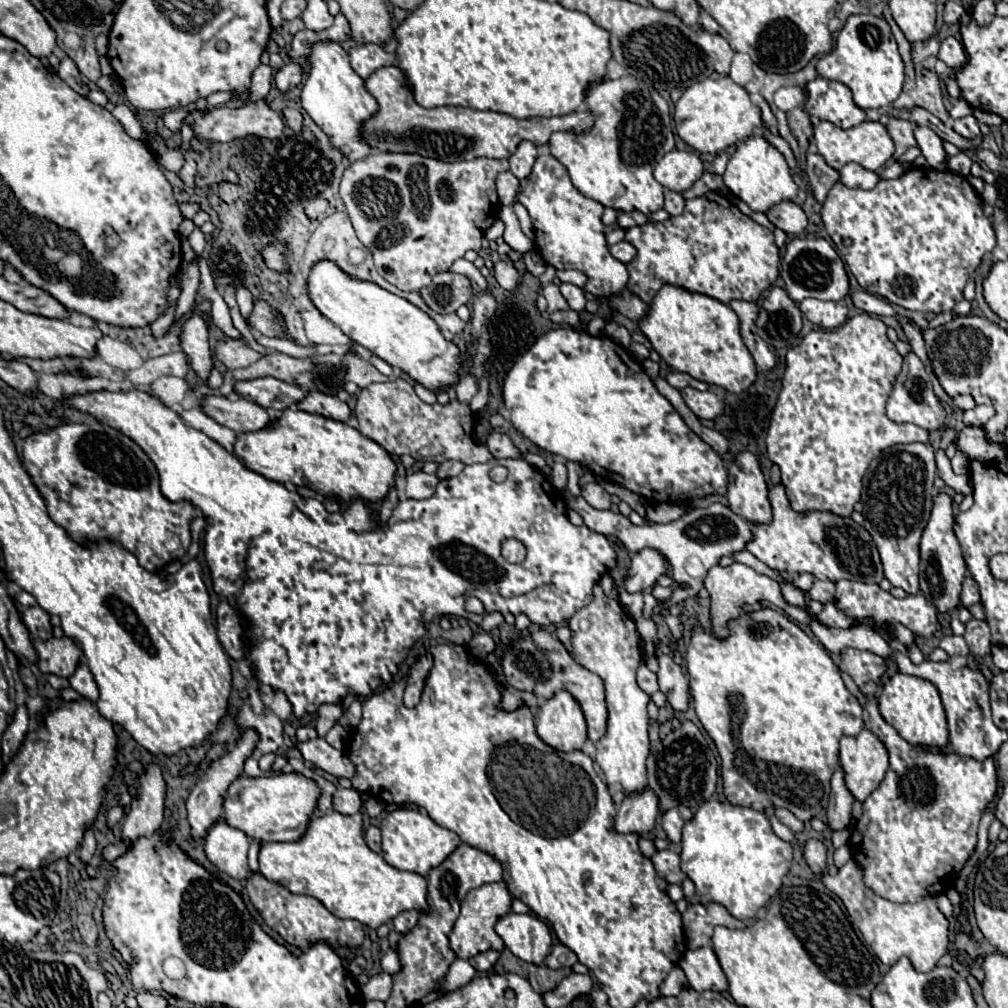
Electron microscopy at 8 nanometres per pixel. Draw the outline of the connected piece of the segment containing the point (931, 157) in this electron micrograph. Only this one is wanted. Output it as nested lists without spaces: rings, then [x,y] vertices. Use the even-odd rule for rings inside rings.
[[[917,127],[915,129],[915,139],[917,139],[917,145],[921,149],[921,155],[927,159],[927,165],[931,169],[943,171],[945,163],[947,163],[947,153],[943,149],[941,137],[929,127]]]

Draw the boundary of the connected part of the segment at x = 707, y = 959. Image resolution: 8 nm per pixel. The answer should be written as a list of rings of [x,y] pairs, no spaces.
[[[699,947],[685,951],[679,967],[683,969],[689,985],[695,991],[727,991],[727,979],[719,965],[719,959],[711,947]]]

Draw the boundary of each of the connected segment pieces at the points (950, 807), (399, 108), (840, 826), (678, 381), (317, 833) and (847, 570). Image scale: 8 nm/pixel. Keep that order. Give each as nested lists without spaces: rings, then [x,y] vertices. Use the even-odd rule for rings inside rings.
[[[847,647],[841,651],[839,669],[847,673],[863,695],[863,707],[869,713],[869,723],[865,725],[873,731],[881,743],[889,751],[889,771],[881,783],[863,803],[863,817],[857,821],[857,827],[849,839],[849,849],[853,859],[863,867],[865,885],[871,887],[879,897],[895,901],[895,903],[913,903],[921,897],[933,895],[937,891],[949,889],[955,881],[959,871],[963,869],[967,857],[973,853],[977,845],[977,825],[987,809],[989,801],[995,797],[997,791],[997,771],[993,759],[985,759],[983,763],[961,757],[961,755],[943,755],[931,753],[923,749],[923,755],[915,755],[915,747],[909,745],[905,739],[897,735],[897,731],[885,723],[877,707],[877,687],[887,671],[887,661],[871,651],[859,651]]]
[[[397,65],[377,69],[365,81],[365,87],[379,101],[379,111],[365,123],[363,137],[371,147],[379,151],[419,153],[423,157],[433,157],[439,161],[475,159],[479,155],[493,159],[509,159],[509,155],[513,155],[521,141],[531,141],[533,145],[541,147],[549,143],[549,135],[555,131],[583,135],[585,131],[589,131],[589,127],[593,127],[593,115],[589,115],[589,109],[551,119],[515,119],[497,111],[477,111],[463,107],[423,109],[415,103],[405,73]]]
[[[837,767],[831,777],[831,799],[827,807],[827,821],[833,831],[847,829],[851,819],[851,805],[853,805],[853,795],[845,787],[841,767]]]
[[[671,371],[671,373],[667,375],[667,381],[669,381],[669,385],[673,385],[673,387],[679,389],[679,391],[685,389],[685,387],[693,387],[693,389],[699,389],[699,391],[707,391],[707,389],[709,389],[707,383],[697,381],[697,379],[693,379],[691,375],[679,373],[679,371]]]
[[[361,793],[363,805],[357,815],[321,815],[313,817],[305,835],[293,843],[265,843],[259,851],[259,871],[285,885],[291,893],[319,899],[339,919],[355,919],[377,929],[389,923],[401,911],[429,911],[427,879],[417,873],[391,867],[379,853],[371,851],[363,837],[363,815],[369,793]]]
[[[771,485],[769,499],[773,507],[773,523],[753,525],[755,539],[747,545],[757,559],[779,573],[811,573],[815,579],[833,583],[839,579],[881,583],[885,575],[881,571],[877,547],[871,535],[853,519],[843,519],[823,511],[813,511],[809,515],[795,513],[789,507],[783,485]]]

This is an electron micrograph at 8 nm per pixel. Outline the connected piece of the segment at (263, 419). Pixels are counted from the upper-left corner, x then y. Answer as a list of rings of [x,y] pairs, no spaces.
[[[207,397],[203,401],[203,411],[217,423],[233,429],[235,433],[261,431],[269,427],[275,419],[263,407],[257,407],[253,401],[243,399],[225,399],[225,397]]]

